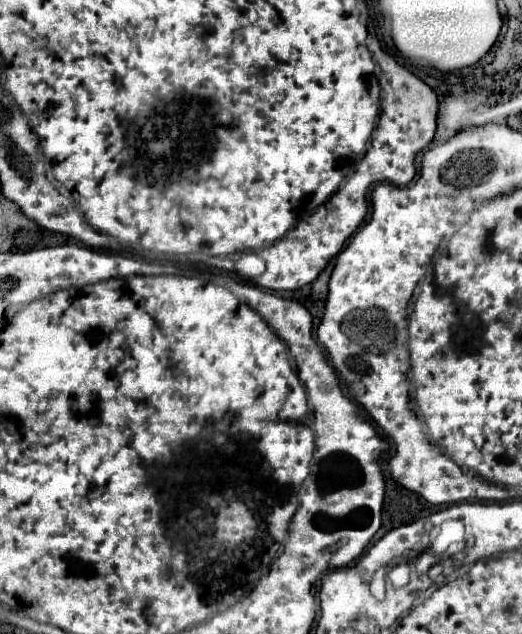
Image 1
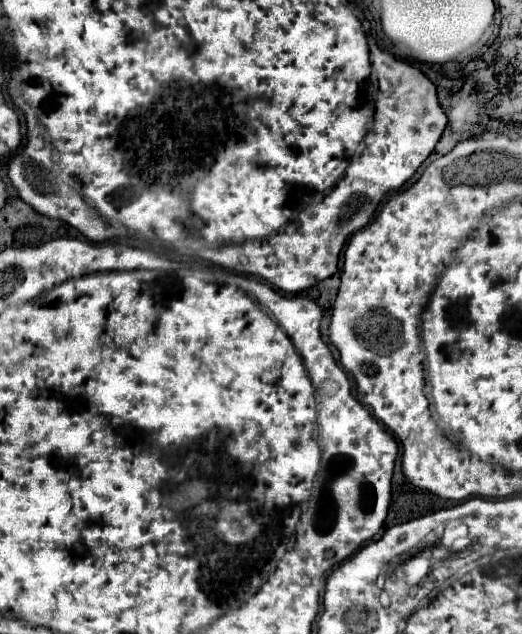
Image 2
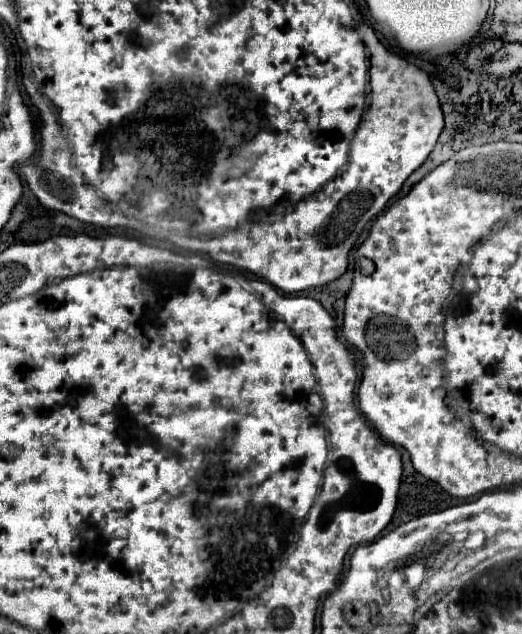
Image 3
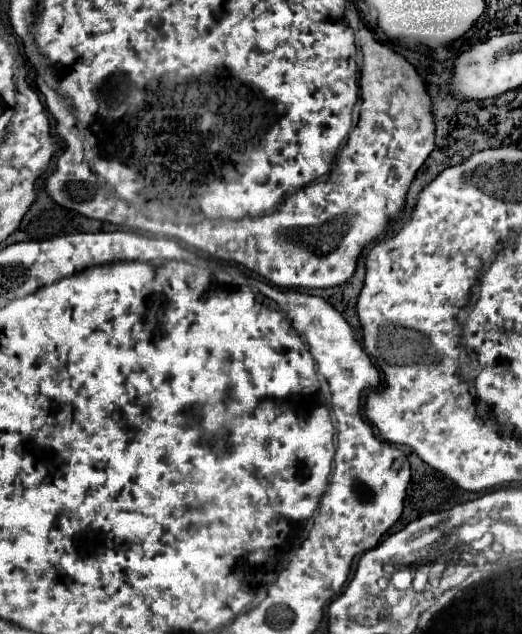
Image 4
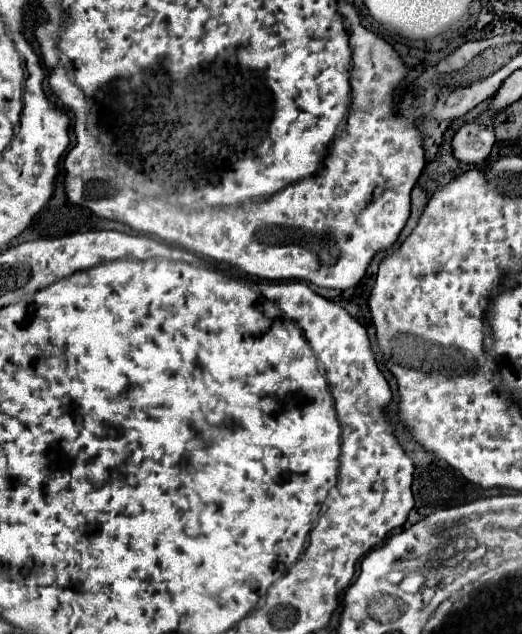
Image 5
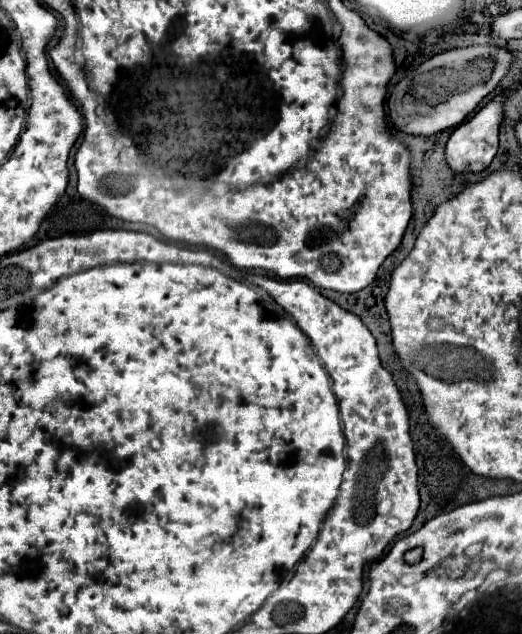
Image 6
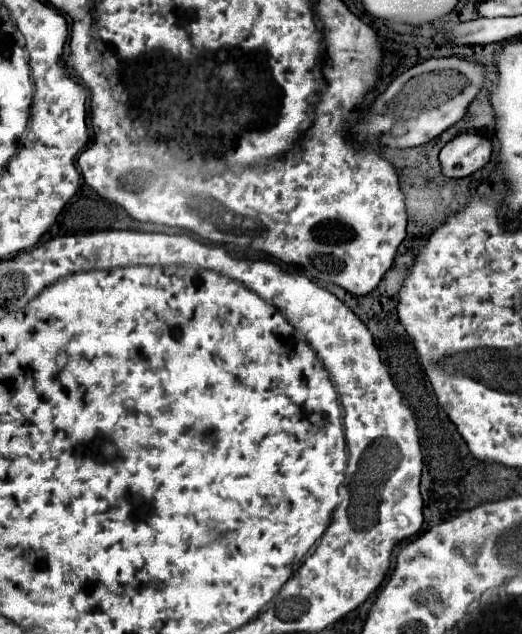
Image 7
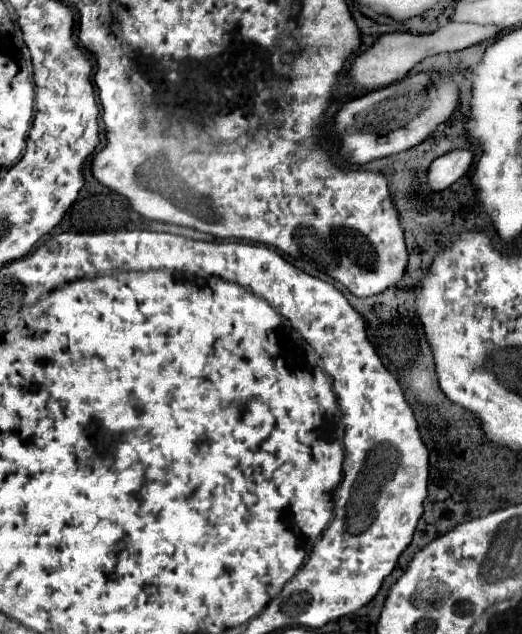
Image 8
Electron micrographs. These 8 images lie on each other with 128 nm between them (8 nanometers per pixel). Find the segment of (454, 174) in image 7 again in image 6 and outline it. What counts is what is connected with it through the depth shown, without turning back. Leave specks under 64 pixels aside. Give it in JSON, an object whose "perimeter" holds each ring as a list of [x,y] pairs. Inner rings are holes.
{"perimeter":[[[496,96],[474,118],[460,124],[448,138],[444,158],[454,172],[482,172],[490,166],[490,162],[498,150],[498,126],[502,120],[502,100],[504,100],[504,96]]]}

